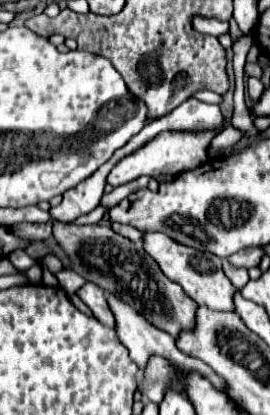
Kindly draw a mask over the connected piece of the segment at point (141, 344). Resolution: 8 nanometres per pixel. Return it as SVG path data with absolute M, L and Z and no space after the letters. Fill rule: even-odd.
M109 293L109 295L107 295L107 303L109 303L109 307L111 307L113 315L115 315L115 333L117 333L119 341L129 349L131 359L139 365L141 371L145 369L147 359L149 359L151 355L161 355L161 357L165 357L167 361L171 361L171 363L173 363L177 369L181 369L181 371L199 371L199 373L201 373L203 377L207 377L217 389L225 391L225 385L219 381L219 377L215 377L215 373L211 373L211 369L207 369L207 365L205 365L203 361L199 361L197 357L191 357L191 355L183 353L183 351L179 351L177 345L175 345L175 339L173 339L169 333L165 333L165 331L157 329L155 325L151 325L133 305L121 301L115 293Z

